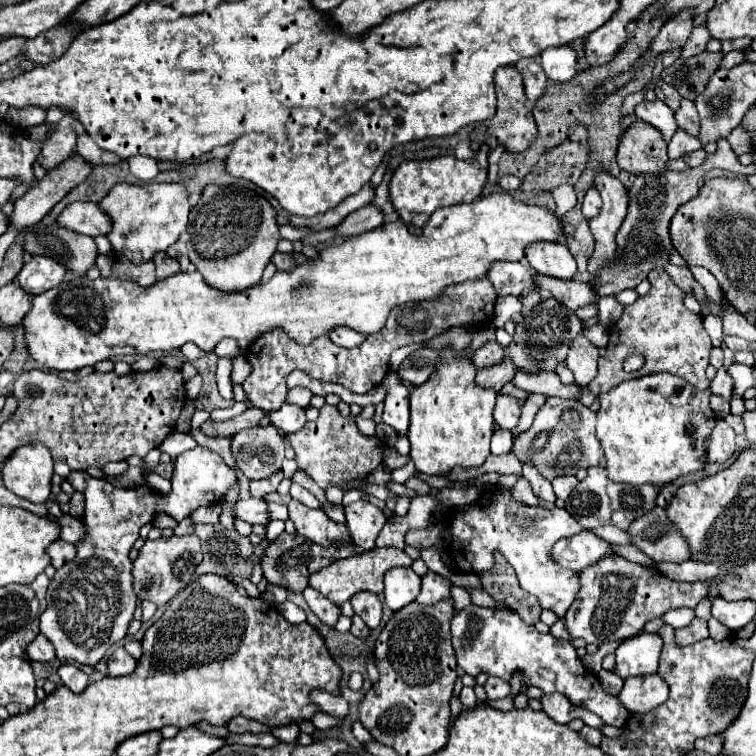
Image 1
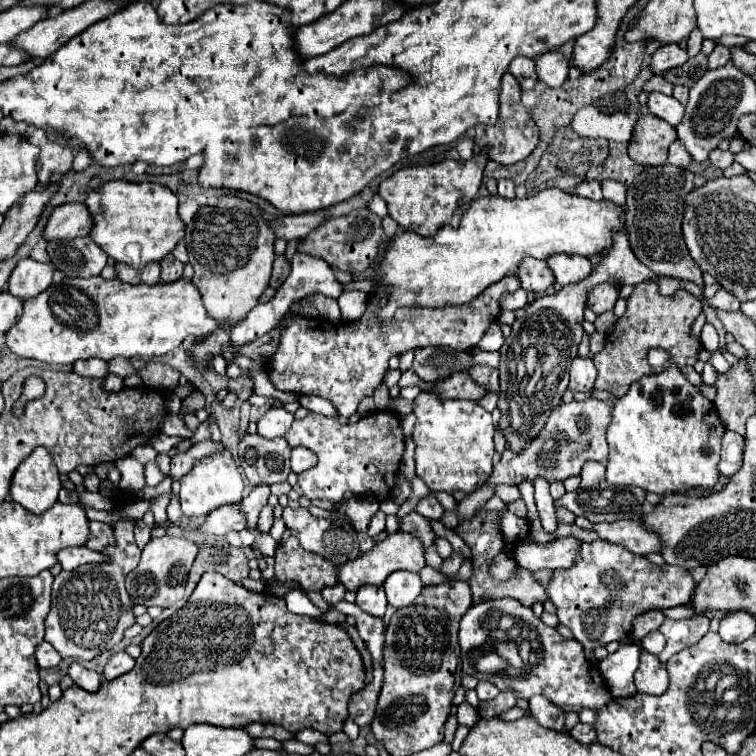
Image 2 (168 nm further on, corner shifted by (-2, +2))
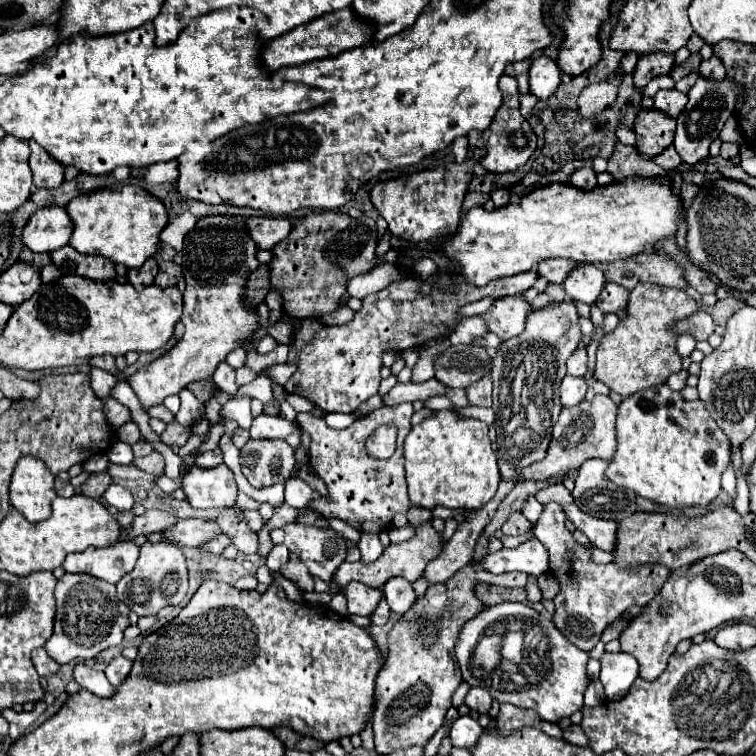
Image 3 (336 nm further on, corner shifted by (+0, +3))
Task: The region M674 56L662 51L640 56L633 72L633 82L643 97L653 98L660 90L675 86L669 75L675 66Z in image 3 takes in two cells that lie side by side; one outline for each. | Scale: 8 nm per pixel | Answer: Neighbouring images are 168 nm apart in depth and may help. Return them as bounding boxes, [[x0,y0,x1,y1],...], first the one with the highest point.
[[633,51,675,91],[641,75,675,98]]

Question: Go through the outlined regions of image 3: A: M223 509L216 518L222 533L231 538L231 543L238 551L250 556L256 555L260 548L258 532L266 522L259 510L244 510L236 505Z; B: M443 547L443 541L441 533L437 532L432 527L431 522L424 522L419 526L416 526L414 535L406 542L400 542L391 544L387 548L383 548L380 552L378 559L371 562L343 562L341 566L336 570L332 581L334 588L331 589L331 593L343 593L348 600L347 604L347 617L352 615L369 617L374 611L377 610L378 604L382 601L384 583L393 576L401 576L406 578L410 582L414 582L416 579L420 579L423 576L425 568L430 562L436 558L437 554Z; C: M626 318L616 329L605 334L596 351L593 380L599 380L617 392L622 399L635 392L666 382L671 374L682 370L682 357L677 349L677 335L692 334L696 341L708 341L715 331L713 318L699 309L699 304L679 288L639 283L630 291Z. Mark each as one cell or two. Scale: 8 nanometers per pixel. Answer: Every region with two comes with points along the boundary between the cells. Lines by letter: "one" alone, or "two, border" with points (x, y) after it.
A: two, border (245, 510), (242, 516), (257, 532)
B: two, border (335, 587), (345, 586), (350, 581), (360, 581), (363, 584), (380, 589)
C: two, border (699, 311), (679, 321), (672, 328), (677, 334)

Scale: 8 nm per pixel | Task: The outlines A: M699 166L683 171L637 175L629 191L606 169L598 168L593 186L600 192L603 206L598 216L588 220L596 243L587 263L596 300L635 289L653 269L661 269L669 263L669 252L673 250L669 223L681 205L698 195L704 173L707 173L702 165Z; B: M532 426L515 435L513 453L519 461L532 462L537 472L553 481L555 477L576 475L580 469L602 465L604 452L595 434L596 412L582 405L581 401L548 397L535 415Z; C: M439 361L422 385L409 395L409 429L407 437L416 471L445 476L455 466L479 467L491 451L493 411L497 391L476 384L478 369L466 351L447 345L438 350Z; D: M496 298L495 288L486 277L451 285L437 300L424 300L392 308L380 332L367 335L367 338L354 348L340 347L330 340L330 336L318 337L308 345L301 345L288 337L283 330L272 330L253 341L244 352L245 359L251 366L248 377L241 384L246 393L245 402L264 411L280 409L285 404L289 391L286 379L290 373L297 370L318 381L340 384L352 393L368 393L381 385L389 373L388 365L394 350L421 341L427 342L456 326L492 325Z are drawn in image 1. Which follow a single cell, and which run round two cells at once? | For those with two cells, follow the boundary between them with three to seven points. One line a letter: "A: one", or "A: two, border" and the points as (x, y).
A: two, border (628, 191), (626, 213), (614, 235), (616, 249), (610, 260), (590, 275)
B: one
C: one
D: one

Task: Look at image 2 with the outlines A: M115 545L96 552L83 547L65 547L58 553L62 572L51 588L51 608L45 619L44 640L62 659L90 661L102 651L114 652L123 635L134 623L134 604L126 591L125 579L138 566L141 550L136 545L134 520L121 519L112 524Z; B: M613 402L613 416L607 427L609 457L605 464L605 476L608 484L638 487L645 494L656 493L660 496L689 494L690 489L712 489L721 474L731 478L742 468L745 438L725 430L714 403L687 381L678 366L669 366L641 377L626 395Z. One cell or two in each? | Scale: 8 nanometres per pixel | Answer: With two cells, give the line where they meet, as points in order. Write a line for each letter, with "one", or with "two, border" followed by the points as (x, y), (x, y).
A: two, border (103, 551), (108, 557), (106, 561), (84, 563), (69, 571), (62, 570)
B: two, border (725, 430), (721, 437), (720, 459), (717, 465), (720, 474)

